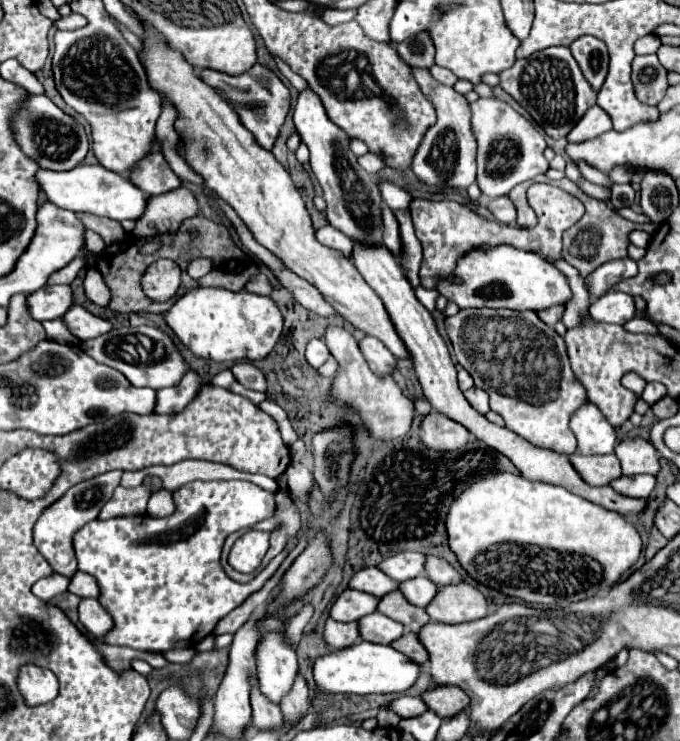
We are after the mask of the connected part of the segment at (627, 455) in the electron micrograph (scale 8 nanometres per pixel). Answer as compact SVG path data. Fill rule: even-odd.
M624 439L616 445L616 457L622 465L622 475L638 475L638 473L650 473L656 475L660 471L660 457L656 447L642 439Z

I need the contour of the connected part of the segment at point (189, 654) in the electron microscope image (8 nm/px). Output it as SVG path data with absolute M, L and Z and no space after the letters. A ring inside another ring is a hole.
M182 648L164 652L163 656L171 663L186 664L192 660L194 653L193 648Z

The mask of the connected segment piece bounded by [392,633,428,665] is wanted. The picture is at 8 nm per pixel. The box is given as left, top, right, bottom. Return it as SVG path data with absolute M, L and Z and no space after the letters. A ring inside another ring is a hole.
M406 633L406 635L402 635L398 641L394 641L392 645L394 645L398 651L410 655L410 657L412 657L416 663L420 663L420 665L424 665L424 663L428 661L428 651L426 651L426 647L420 643L418 633Z

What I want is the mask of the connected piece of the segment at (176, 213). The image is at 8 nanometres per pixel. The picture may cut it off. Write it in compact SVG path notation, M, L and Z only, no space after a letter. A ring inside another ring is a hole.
M180 187L174 191L174 195L166 193L150 197L150 207L146 207L146 215L136 221L136 229L132 233L142 239L176 233L184 219L196 215L200 215L200 207L194 193L186 187Z

